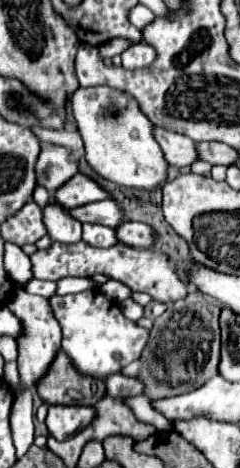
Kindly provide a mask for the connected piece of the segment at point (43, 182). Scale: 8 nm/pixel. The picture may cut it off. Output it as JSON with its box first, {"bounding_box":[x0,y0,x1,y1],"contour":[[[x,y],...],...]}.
{"bounding_box":[36,146,78,194],"contour":[[[42,146],[36,162],[36,180],[48,194],[54,194],[64,182],[78,172],[78,164],[68,160],[68,150],[62,146]]]}

